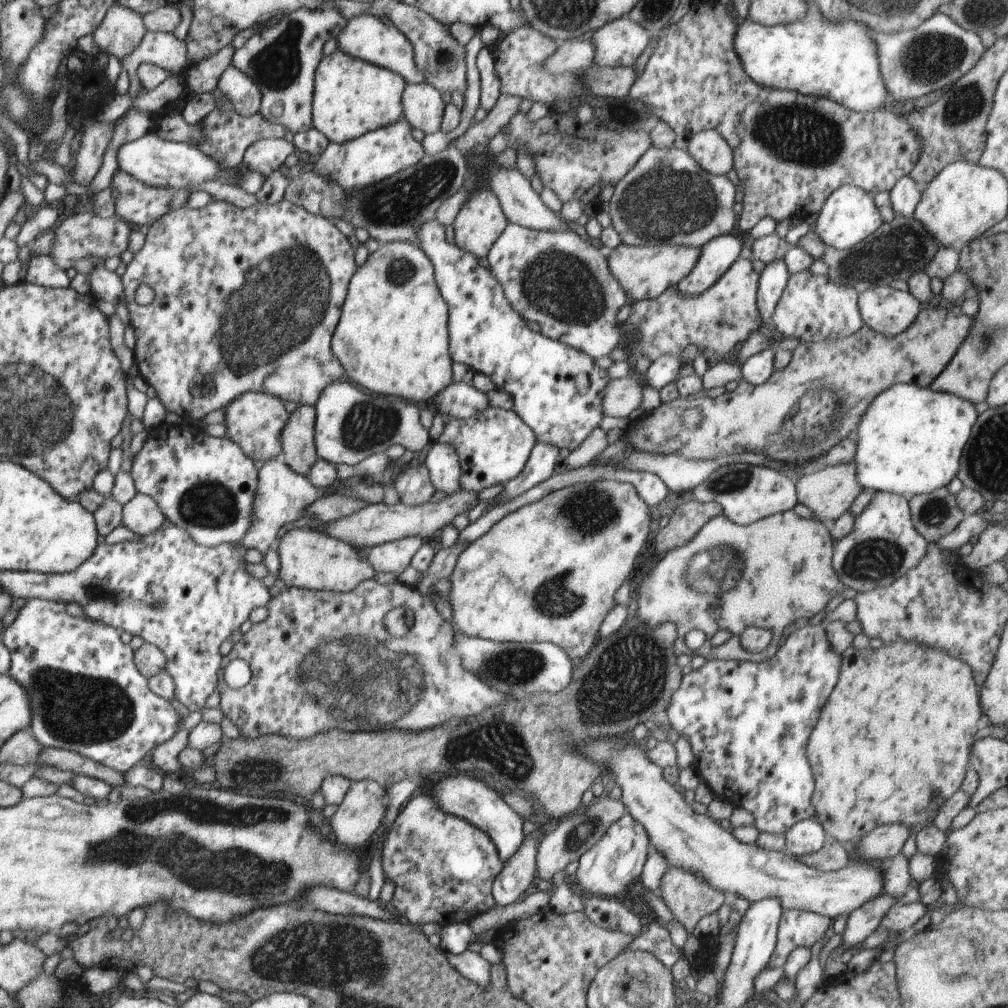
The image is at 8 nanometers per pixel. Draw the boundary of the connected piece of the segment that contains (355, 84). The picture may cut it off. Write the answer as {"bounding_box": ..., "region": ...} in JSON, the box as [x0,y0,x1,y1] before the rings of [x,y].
{"bounding_box":[312,49,407,143],"region":[[[337,49],[334,54],[323,55],[315,72],[312,101],[313,127],[326,136],[330,143],[345,143],[368,131],[396,124],[396,121],[403,117],[402,96],[407,84],[400,74],[350,56],[340,49]]]}

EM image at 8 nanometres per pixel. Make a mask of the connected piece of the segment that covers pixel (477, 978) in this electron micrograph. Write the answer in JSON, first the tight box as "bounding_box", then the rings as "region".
{"bounding_box":[446,949,492,988],"region":[[[466,949],[462,954],[452,955],[446,952],[446,960],[464,978],[480,984],[482,988],[490,986],[490,970],[492,970],[492,964],[488,960],[485,960],[480,953],[469,949]]]}

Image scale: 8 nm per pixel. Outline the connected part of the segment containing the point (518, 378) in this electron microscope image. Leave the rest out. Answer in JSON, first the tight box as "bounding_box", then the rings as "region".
{"bounding_box":[416,219,610,451],"region":[[[435,219],[426,222],[426,224],[422,224],[422,226],[418,228],[416,234],[418,234],[417,243],[419,244],[419,247],[430,259],[430,262],[432,262],[432,268],[434,268],[434,280],[436,280],[436,284],[438,284],[442,298],[444,298],[448,305],[448,350],[450,350],[452,362],[460,362],[461,364],[468,365],[474,373],[482,372],[482,374],[489,376],[491,380],[492,378],[506,378],[506,380],[504,380],[503,390],[506,390],[506,392],[510,390],[510,392],[512,392],[512,396],[514,396],[513,409],[532,429],[532,432],[535,434],[535,440],[537,442],[552,444],[552,446],[556,446],[556,448],[559,449],[568,448],[568,450],[573,451],[575,448],[578,448],[578,445],[582,444],[588,436],[590,436],[590,433],[594,428],[599,427],[600,421],[604,418],[604,412],[602,412],[602,396],[604,396],[604,390],[606,390],[608,382],[610,381],[607,370],[596,366],[596,364],[594,364],[594,359],[580,349],[566,346],[566,344],[552,340],[540,332],[532,331],[529,328],[527,321],[525,321],[516,310],[514,310],[514,307],[510,302],[508,302],[500,281],[496,280],[496,277],[490,272],[490,269],[480,266],[476,256],[472,256],[470,252],[464,252],[464,248],[458,248],[455,241],[453,243],[448,242],[446,234],[444,234],[445,231],[445,227],[439,224]]]}

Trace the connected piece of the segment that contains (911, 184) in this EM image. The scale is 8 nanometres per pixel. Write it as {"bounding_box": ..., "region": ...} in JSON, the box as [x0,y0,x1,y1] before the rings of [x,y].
{"bounding_box":[890,177,923,218],"region":[[[900,177],[900,180],[892,187],[890,193],[890,206],[894,210],[895,216],[904,218],[912,217],[916,206],[923,195],[923,187],[916,184],[912,177]]]}

